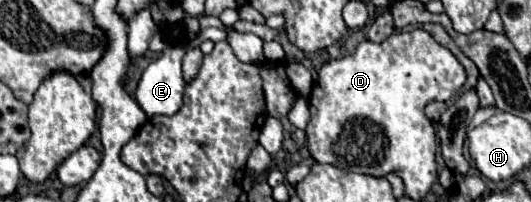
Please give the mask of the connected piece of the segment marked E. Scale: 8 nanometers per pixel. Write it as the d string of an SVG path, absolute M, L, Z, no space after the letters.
M207 27L199 39L193 39L193 41L185 41L185 43L171 43L167 45L167 49L161 53L161 57L153 63L149 63L149 67L143 71L141 79L139 79L139 85L137 85L137 91L135 91L135 99L139 103L139 107L149 115L173 115L179 111L179 107L183 105L183 91L185 91L185 81L183 81L183 75L181 75L181 59L187 51L195 49L201 45L201 41L223 41L225 39L225 31L223 29L215 29L215 27Z

